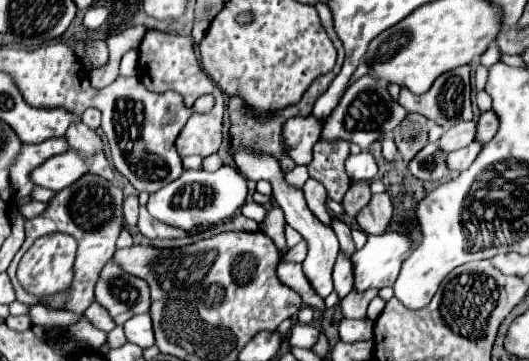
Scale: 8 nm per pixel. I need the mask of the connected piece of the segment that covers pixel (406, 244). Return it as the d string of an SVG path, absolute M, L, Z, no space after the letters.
M387 231L383 235L369 235L363 249L355 251L351 261L355 267L355 289L393 285L401 263L411 253L409 237Z

